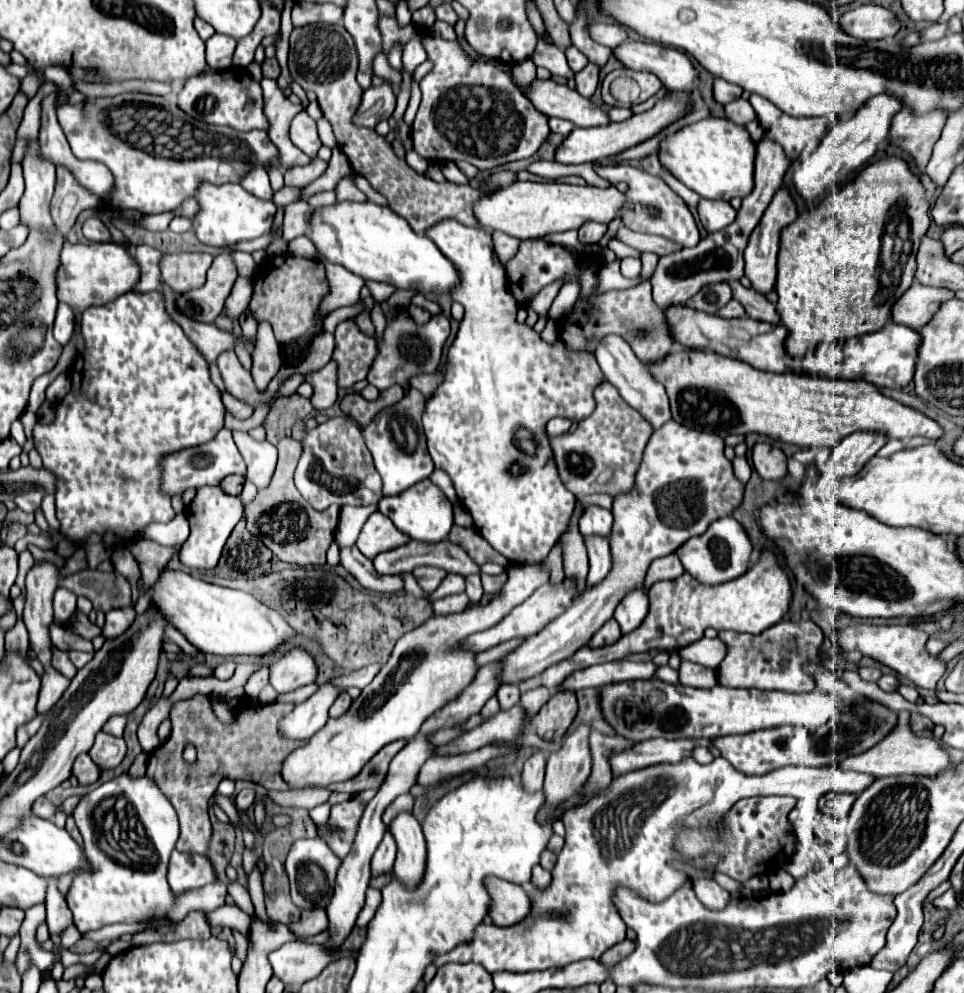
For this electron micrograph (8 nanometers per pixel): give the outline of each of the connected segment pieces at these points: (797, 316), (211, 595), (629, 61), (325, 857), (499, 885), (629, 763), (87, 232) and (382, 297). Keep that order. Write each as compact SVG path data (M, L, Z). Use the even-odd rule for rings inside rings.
M898 157L868 165L858 173L856 179L848 181L846 185L837 185L828 192L822 200L815 203L814 209L802 213L790 227L786 227L786 231L782 231L776 265L778 277L774 285L778 293L776 311L780 315L782 327L786 327L788 331L784 349L794 359L808 355L818 345L862 337L866 333L876 333L884 325L888 325L892 319L892 305L910 289L914 281L918 243L930 225L930 205L926 201L924 187L920 185L918 177L910 173L908 165ZM896 215L902 215L908 221L906 243L910 243L910 251L906 251L902 243L894 243L894 239L890 239L890 231L886 231L892 217Z
M164 569L150 589L150 599L194 647L212 655L268 657L298 635L278 611L266 607L252 595L206 583L182 571Z
M630 41L614 51L614 55L626 65L638 71L654 73L668 91L688 91L696 89L698 69L686 57L686 53L648 41Z
M300 839L292 845L286 859L286 873L290 879L290 897L296 907L304 909L326 909L334 895L334 881L340 867L340 859L330 851L330 847L320 839Z
M486 879L494 891L494 911L490 913L494 925L512 927L528 917L532 911L532 897L522 885L502 883L502 879Z
M650 739L638 743L626 753L612 755L610 765L614 771L638 771L658 763L680 763L692 757L694 749L698 747L696 739Z
M96 217L92 219L86 219L84 225L82 225L82 231L84 231L84 237L88 241L110 241L110 233L108 229L102 225L102 221L98 221Z
M366 281L366 287L370 289L372 297L378 301L378 303L384 303L392 293L394 289L392 287L386 287L386 283L374 283L374 281Z

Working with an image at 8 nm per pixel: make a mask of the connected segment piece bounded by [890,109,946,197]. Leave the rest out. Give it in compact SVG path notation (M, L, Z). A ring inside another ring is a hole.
M900 109L890 123L890 145L906 151L920 169L920 181L929 197L936 192L936 185L926 174L926 163L932 155L932 147L938 141L946 123L946 111L932 111L930 115L912 115L912 111Z

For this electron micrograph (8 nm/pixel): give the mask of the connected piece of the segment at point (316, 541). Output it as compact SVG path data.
M284 437L278 443L278 465L272 475L272 481L266 489L260 489L250 503L244 505L244 519L248 531L258 537L266 547L270 547L278 557L284 557L284 561L298 567L324 565L328 545L332 543L338 525L340 507L333 504L326 511L316 511L314 507L310 507L310 503L302 499L302 495L298 495L292 475L300 453L302 447L294 439Z

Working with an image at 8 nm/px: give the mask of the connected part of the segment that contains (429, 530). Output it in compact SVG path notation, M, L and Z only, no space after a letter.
M424 479L422 483L416 483L414 487L402 491L402 495L394 495L390 499L384 497L378 505L380 505L380 513L390 517L394 521L394 525L404 535L408 535L412 541L420 541L420 543L446 541L448 535L450 535L450 527L454 525L454 515L452 515L450 501L428 479Z

